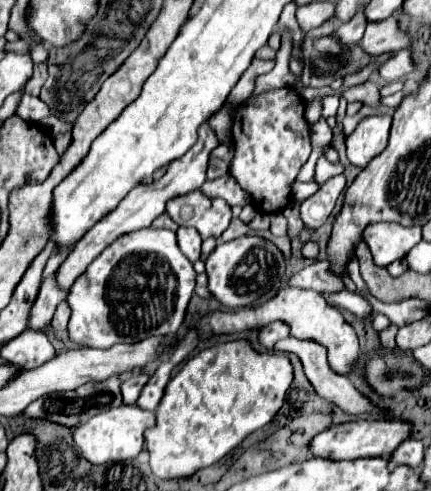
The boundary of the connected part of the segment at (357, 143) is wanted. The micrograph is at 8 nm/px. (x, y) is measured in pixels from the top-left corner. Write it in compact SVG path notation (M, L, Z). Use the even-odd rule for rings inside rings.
M389 115L365 117L357 125L357 129L347 137L347 143L345 143L351 165L363 169L373 157L377 157L381 149L387 147L389 129L391 129Z

